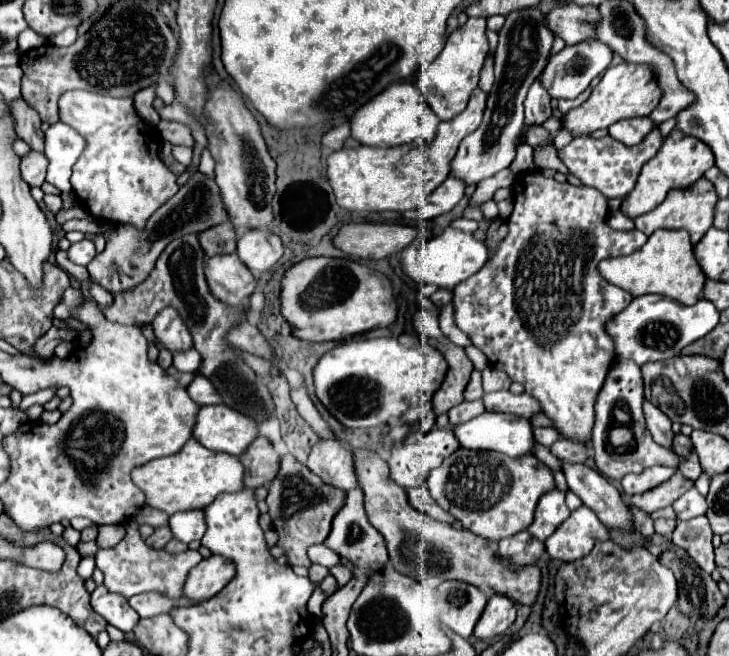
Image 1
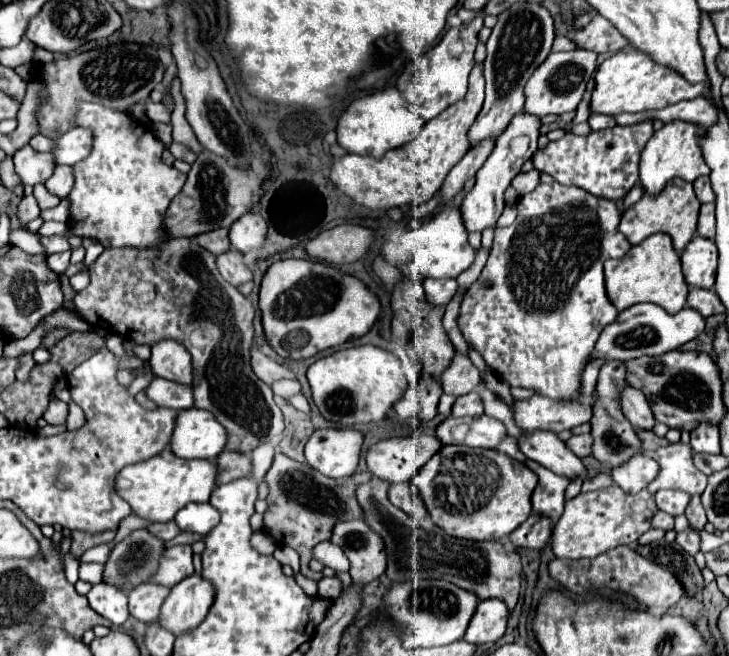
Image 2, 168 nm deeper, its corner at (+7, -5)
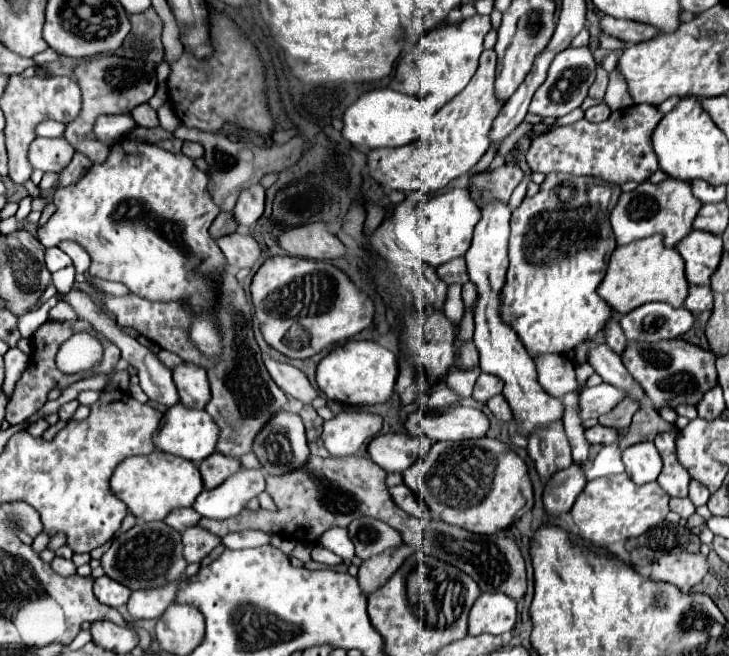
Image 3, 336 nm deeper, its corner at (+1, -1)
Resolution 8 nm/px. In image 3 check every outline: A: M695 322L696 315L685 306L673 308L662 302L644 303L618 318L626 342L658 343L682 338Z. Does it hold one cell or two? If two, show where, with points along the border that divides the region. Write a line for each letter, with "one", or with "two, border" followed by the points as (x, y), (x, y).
A: one

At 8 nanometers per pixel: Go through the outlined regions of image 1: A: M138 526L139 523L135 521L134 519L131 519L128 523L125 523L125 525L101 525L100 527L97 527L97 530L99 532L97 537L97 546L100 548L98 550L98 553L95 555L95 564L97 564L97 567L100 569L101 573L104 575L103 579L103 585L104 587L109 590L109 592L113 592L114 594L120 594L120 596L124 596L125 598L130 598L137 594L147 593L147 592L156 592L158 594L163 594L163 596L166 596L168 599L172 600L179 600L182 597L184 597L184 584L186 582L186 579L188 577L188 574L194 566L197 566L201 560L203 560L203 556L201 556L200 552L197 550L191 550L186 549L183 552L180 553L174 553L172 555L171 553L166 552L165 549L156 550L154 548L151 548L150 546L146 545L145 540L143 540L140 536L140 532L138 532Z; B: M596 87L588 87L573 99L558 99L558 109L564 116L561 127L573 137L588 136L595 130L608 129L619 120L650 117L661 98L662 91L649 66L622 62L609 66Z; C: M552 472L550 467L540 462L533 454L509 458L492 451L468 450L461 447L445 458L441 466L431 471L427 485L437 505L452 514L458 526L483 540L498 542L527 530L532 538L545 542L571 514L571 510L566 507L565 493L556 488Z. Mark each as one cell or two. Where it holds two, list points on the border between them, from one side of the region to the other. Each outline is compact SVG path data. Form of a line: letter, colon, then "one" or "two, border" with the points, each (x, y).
A: two, border (125, 525), (124, 536), (119, 541), (111, 547), (100, 549)
B: two, border (592, 88), (584, 101), (563, 114)
C: two, border (555, 489), (548, 491), (537, 502), (533, 519), (527, 529)

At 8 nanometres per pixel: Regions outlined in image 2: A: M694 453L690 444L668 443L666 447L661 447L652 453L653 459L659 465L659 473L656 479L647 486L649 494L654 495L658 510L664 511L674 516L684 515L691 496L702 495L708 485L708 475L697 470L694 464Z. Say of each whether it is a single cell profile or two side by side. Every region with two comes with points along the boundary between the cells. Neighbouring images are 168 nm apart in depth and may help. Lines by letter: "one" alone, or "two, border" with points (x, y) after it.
A: two, border (654, 496), (660, 489), (681, 489), (690, 496)

